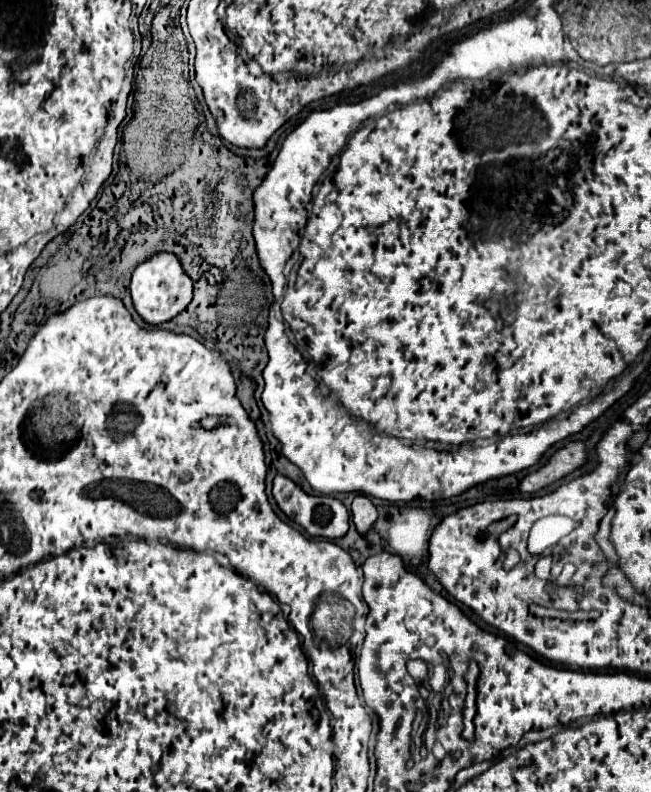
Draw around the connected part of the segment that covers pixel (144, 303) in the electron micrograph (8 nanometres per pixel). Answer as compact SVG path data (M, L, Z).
M154 253L146 261L142 261L132 273L130 293L134 307L140 317L152 325L170 321L180 311L184 311L192 301L192 291L192 279L186 275L180 259L174 253Z

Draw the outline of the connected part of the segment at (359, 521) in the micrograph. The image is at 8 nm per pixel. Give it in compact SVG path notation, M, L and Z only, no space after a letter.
M358 495L352 501L352 521L358 532L365 535L376 521L378 513L366 495Z

